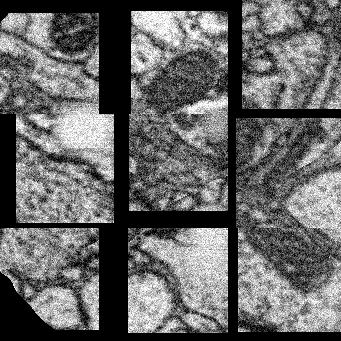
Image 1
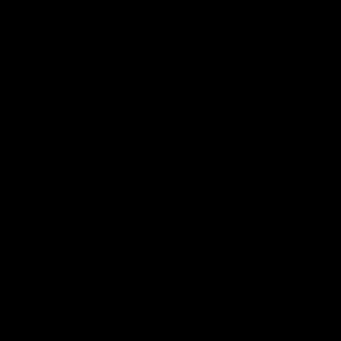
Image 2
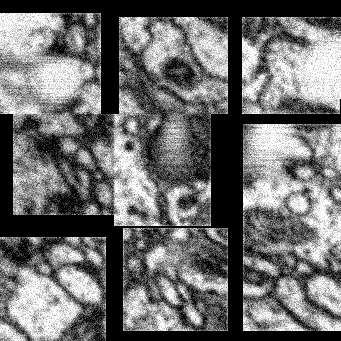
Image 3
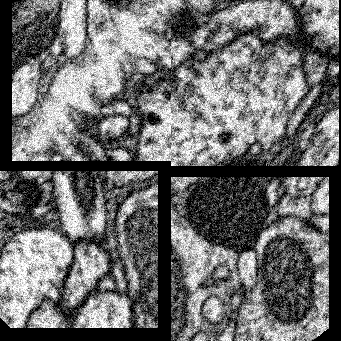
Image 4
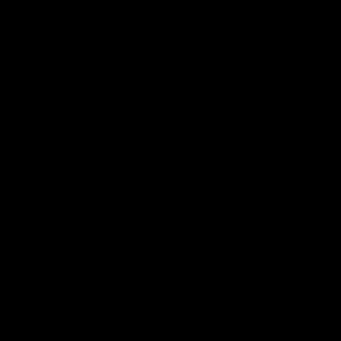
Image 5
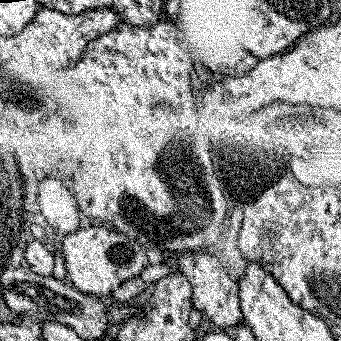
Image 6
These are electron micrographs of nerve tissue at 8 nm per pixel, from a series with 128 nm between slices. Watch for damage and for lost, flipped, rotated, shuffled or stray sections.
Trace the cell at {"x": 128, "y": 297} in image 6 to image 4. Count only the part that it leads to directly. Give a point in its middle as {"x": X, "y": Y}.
{"x": 112, "y": 127}

